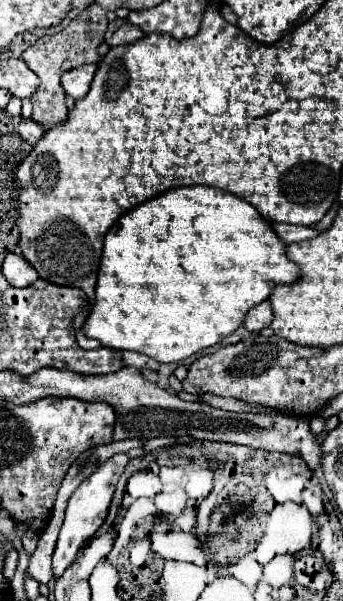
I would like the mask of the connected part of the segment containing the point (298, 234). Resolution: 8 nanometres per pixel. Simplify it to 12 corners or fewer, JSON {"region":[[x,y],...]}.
{"region":[[273,223],[273,231],[285,245],[319,235],[311,227]]}

